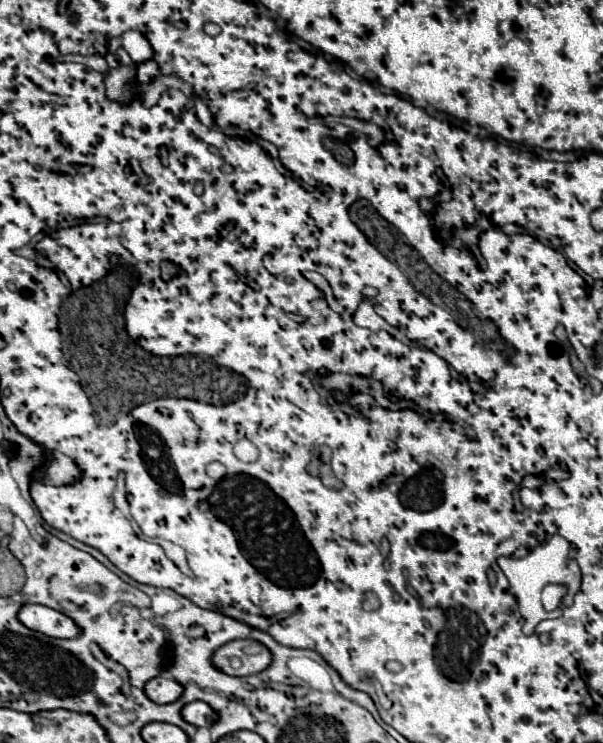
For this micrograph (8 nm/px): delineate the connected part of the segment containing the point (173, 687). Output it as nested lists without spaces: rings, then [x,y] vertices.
[[[154,677],[144,685],[144,693],[154,703],[172,703],[182,695],[182,687],[166,677]]]

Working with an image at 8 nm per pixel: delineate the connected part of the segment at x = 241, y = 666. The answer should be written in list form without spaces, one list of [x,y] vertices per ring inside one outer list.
[[[238,639],[222,645],[212,655],[212,665],[226,675],[244,677],[264,671],[272,661],[270,651],[254,639]]]

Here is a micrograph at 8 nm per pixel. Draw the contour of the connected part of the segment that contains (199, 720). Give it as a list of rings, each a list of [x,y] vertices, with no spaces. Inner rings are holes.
[[[204,701],[188,703],[182,707],[180,713],[182,713],[182,719],[194,727],[210,727],[218,719],[218,715]]]

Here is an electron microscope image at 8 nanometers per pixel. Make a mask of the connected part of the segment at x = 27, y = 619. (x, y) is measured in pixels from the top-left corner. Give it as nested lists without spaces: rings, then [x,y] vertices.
[[[30,603],[22,605],[18,611],[18,621],[32,631],[58,639],[70,639],[80,633],[80,629],[70,617],[44,605],[30,605]]]

